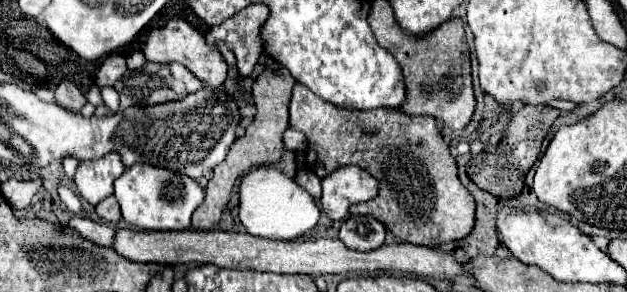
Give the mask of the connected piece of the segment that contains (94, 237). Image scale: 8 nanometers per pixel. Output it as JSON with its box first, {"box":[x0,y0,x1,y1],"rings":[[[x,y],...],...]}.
{"box":[67,216,115,246],"rings":[[[73,216],[67,224],[67,228],[79,232],[85,240],[99,244],[99,246],[109,246],[113,236],[115,236],[115,228],[111,224],[105,222],[95,222],[89,218],[81,218],[81,216]]]}

